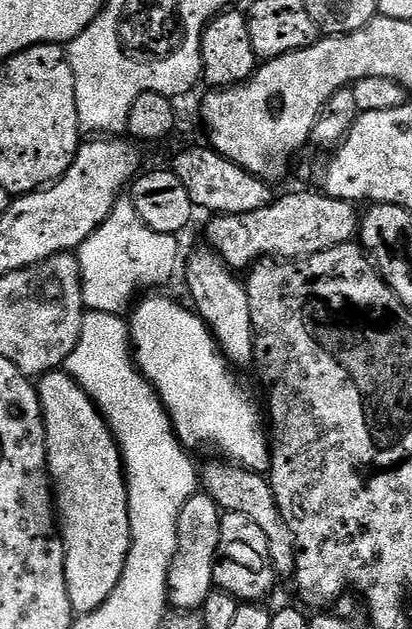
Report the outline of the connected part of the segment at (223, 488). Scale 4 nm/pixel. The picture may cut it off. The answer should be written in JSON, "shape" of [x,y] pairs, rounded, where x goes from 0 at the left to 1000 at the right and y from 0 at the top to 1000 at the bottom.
{"shape":[[[510,730],[485,742],[485,774],[524,801],[532,812],[546,816],[592,816],[650,854],[655,890],[665,900],[667,916],[711,916],[714,911],[714,855],[680,822],[680,809],[670,803],[670,790],[660,784],[660,771],[643,754],[607,749],[600,742],[575,741],[556,733]]]}

